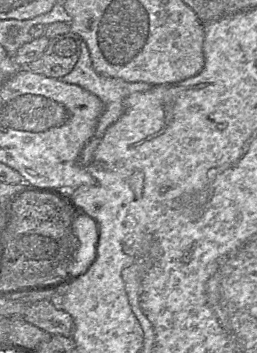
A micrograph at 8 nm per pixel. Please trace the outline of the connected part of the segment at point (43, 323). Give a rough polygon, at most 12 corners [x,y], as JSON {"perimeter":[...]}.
{"perimeter":[[48,300],[23,319],[50,335],[72,337],[72,317]]}

